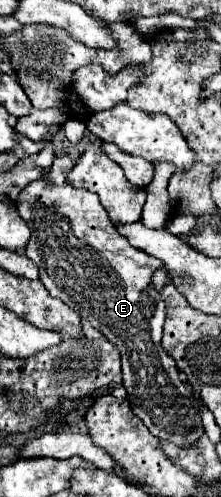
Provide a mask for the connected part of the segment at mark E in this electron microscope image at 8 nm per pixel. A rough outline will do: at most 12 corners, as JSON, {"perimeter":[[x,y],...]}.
{"perimeter":[[78,157],[18,195],[24,255],[52,297],[120,349],[150,433],[204,435],[160,343],[164,263],[118,235]]}

